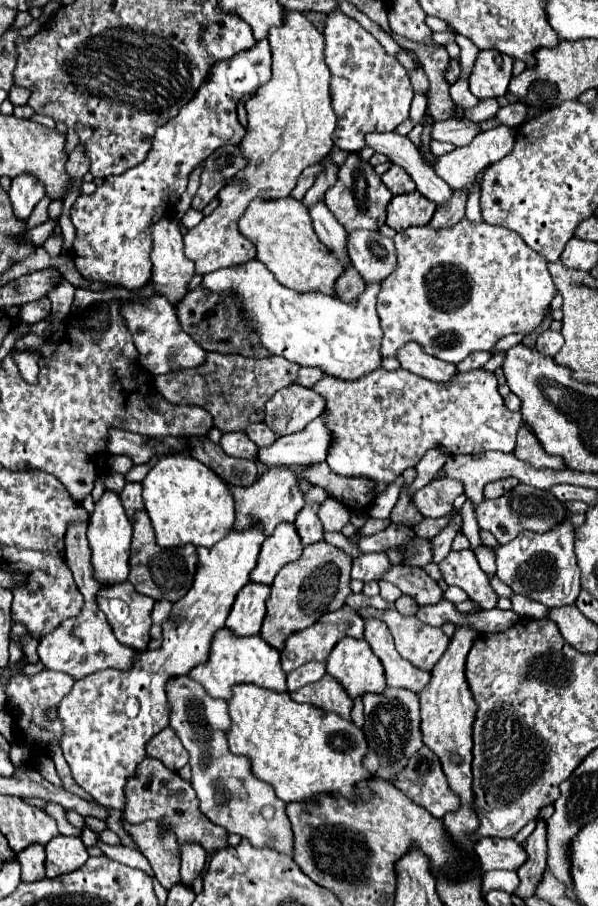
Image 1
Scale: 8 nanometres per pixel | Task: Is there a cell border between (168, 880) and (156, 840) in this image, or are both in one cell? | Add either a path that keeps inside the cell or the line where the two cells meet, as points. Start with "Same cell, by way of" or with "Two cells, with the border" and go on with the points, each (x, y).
Same cell, by way of (159, 862)

